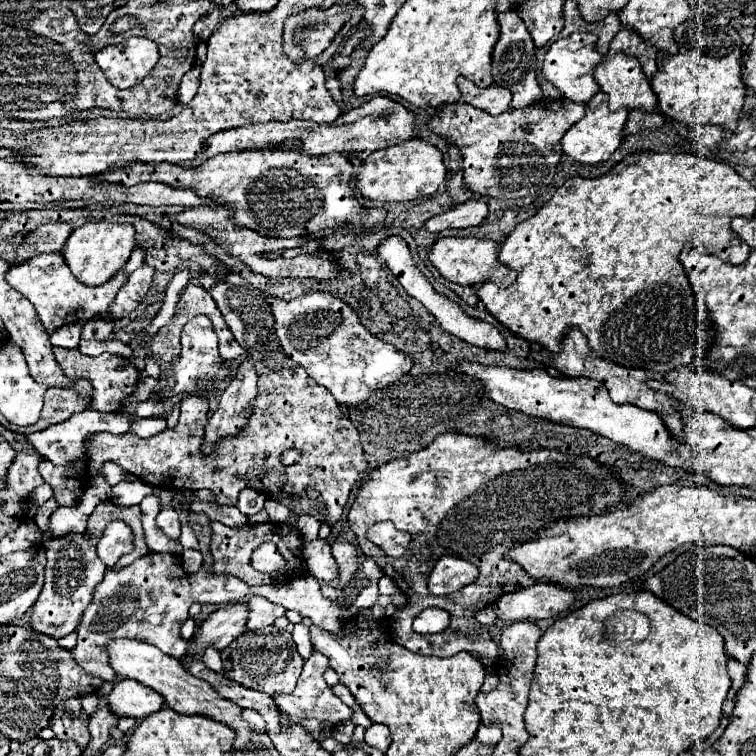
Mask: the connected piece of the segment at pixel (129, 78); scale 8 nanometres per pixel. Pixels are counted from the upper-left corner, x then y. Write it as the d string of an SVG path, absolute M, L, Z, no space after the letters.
M130 37L94 53L106 79L118 89L138 85L158 61L158 47L146 37Z

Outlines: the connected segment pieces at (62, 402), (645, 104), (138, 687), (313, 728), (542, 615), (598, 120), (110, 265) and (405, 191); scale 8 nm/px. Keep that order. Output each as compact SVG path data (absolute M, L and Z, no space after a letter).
M50 389L44 393L44 409L40 415L40 421L36 425L30 425L26 433L34 433L40 429L46 429L48 425L56 425L66 421L78 411L84 411L90 407L90 397L86 401L82 395L78 395L72 389Z
M628 55L606 57L594 71L596 83L610 97L610 109L640 109L644 113L656 111L658 99L640 71L640 63L636 59L628 59Z
M122 679L114 685L112 693L108 695L110 709L118 717L134 717L134 719L144 719L164 707L164 697L142 683L136 683L132 679Z
M312 653L310 659L306 659L302 675L298 677L298 685L290 695L274 695L276 705L280 707L280 711L284 711L286 719L304 723L306 731L316 739L316 741L324 741L326 737L332 735L332 727L344 719L352 717L352 709L348 705L344 705L334 691L328 687L328 683L324 681L324 671L328 669L328 659L322 653Z
M536 583L534 587L524 587L520 591L506 593L498 599L498 621L516 623L524 619L550 619L560 611L566 611L574 601L574 593L558 587Z
M598 93L598 95L594 95L592 101L586 103L586 115L562 137L562 141L560 141L562 151L578 163L586 163L586 165L604 163L618 149L618 145L622 141L622 129L624 129L626 119L628 119L628 111L612 113L608 109L606 101L600 103L600 93Z
M86 223L84 227L76 229L62 251L66 265L70 267L72 275L90 287L98 287L108 283L128 261L132 249L134 249L134 227L122 225L122 223Z
M408 139L390 149L380 149L368 155L366 163L362 161L356 175L356 187L360 197L372 201L410 201L416 197L428 197L438 191L446 179L446 167L442 153L424 139Z

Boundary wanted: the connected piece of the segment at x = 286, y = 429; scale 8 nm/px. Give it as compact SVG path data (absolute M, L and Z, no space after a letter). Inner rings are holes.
M298 365L260 375L258 395L250 405L252 413L248 423L238 431L238 435L224 437L212 445L210 455L202 451L204 427L210 419L208 399L202 395L186 395L180 407L184 409L180 411L178 425L148 439L132 433L90 435L90 487L84 491L84 499L78 507L58 507L50 515L50 525L42 539L46 541L58 535L68 537L86 531L86 519L96 509L96 503L110 497L110 485L100 475L100 465L106 461L120 465L124 471L136 475L152 487L168 491L208 489L214 493L218 505L236 505L242 489L266 491L268 497L294 509L298 515L312 515L316 519L324 517L330 527L334 527L340 519L356 479L362 473L368 473L368 463L364 459L356 427L344 415L332 393L310 379ZM290 447L300 449L302 459L292 467L284 467L280 465L280 455ZM306 489L316 489L320 493L318 499L310 499ZM320 505L326 507L324 513L320 511Z

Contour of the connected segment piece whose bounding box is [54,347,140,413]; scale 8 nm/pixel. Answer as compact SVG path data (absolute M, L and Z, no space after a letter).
M54 347L54 355L56 355L56 361L60 363L60 367L64 369L64 373L68 377L88 377L92 381L92 385L94 385L92 409L96 409L100 413L116 413L116 411L120 411L122 399L130 397L132 391L136 389L138 381L140 381L138 369L128 359L124 359L120 355L102 353L98 357L86 357L78 349L60 349L60 347Z

